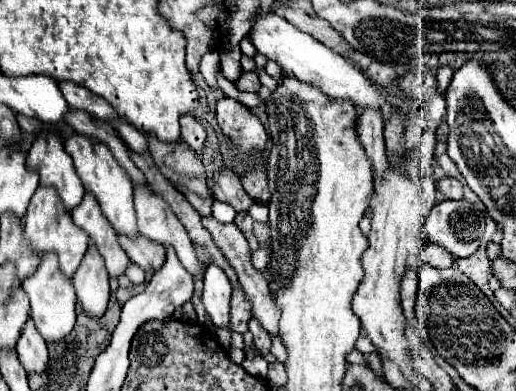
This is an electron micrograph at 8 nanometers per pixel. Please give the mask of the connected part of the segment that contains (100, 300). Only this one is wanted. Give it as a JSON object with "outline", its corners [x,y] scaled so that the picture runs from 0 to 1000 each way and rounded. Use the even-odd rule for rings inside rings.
{"outline":[[[174,621],[174,632],[171,632],[155,683],[147,688],[140,719],[147,734],[151,775],[159,775],[163,795],[178,811],[202,806],[209,765],[213,765],[209,693],[205,693],[198,652],[190,647],[182,621]]]}

